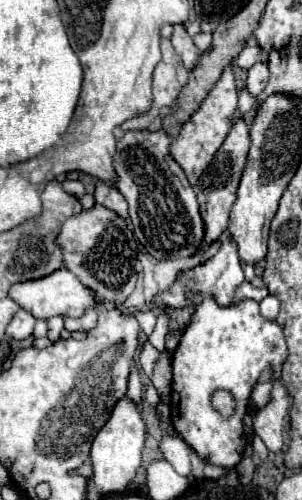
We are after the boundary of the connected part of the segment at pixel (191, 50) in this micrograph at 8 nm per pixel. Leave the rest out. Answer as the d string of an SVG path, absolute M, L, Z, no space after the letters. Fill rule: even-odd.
M172 24L174 26L174 32L172 32L172 44L176 48L176 52L180 54L186 70L190 70L196 62L198 62L198 56L200 56L200 50L196 48L196 44L192 42L192 38L188 36L184 24Z

